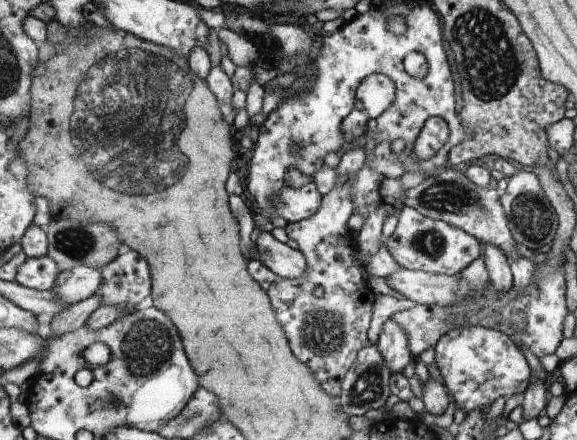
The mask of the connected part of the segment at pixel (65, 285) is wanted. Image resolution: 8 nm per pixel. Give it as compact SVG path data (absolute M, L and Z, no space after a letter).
M79 266L64 272L61 271L55 288L51 291L64 304L78 304L96 295L102 277L102 270Z

